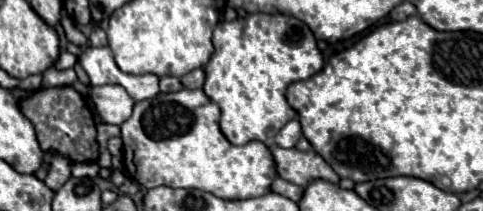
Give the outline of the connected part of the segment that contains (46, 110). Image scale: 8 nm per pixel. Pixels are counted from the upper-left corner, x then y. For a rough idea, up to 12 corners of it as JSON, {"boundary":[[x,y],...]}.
{"boundary":[[72,87],[20,101],[38,141],[72,159],[98,159],[94,117]]}

